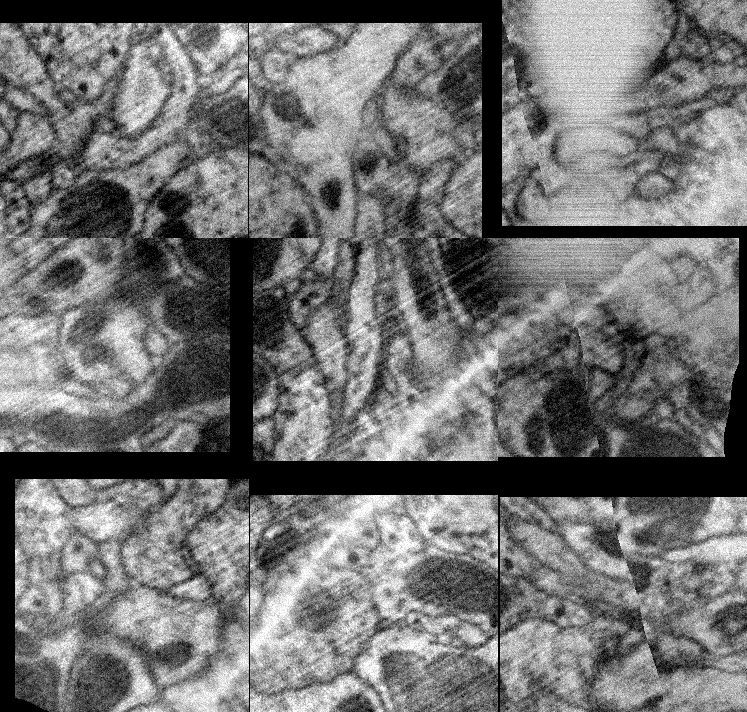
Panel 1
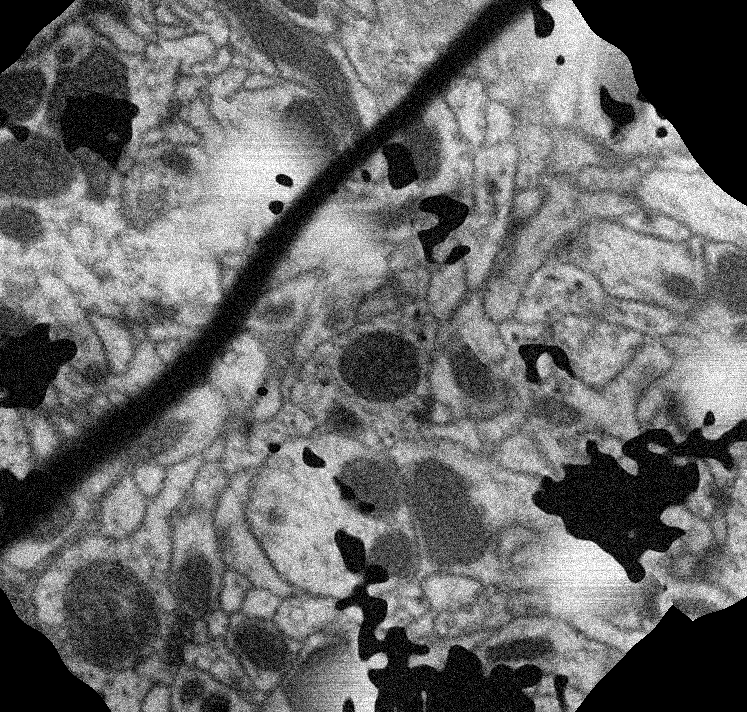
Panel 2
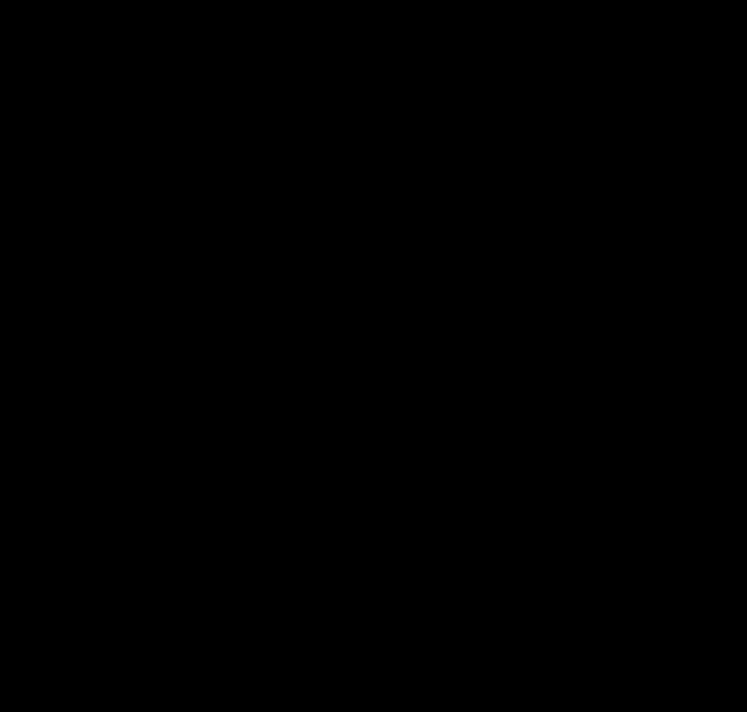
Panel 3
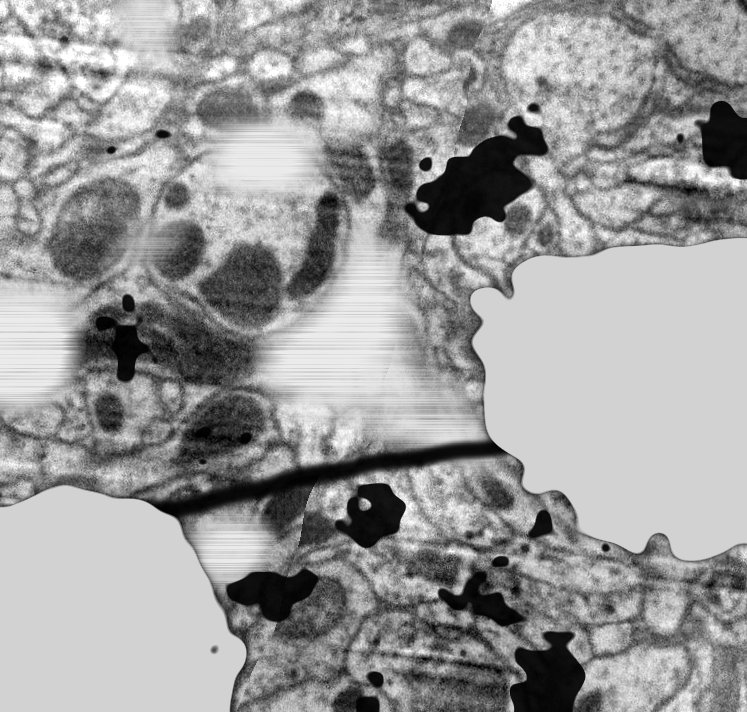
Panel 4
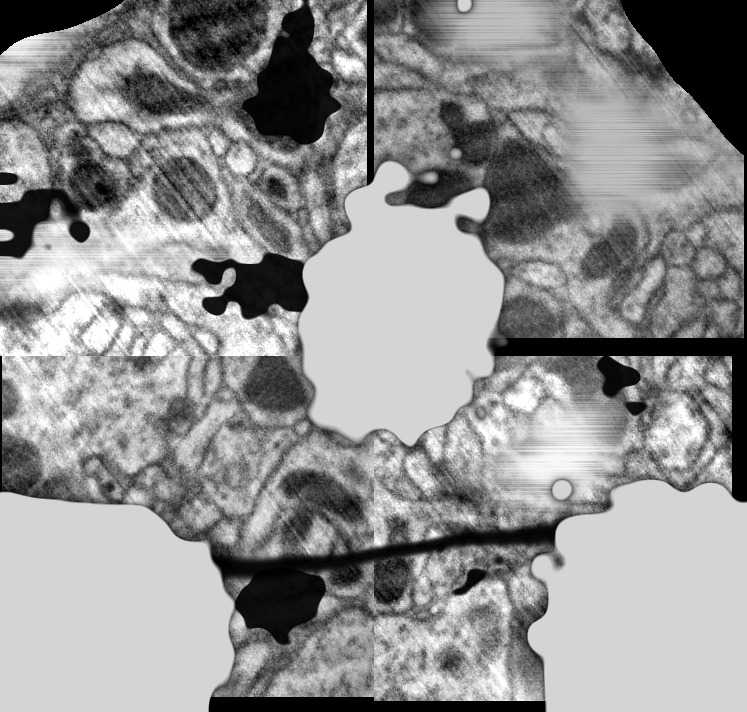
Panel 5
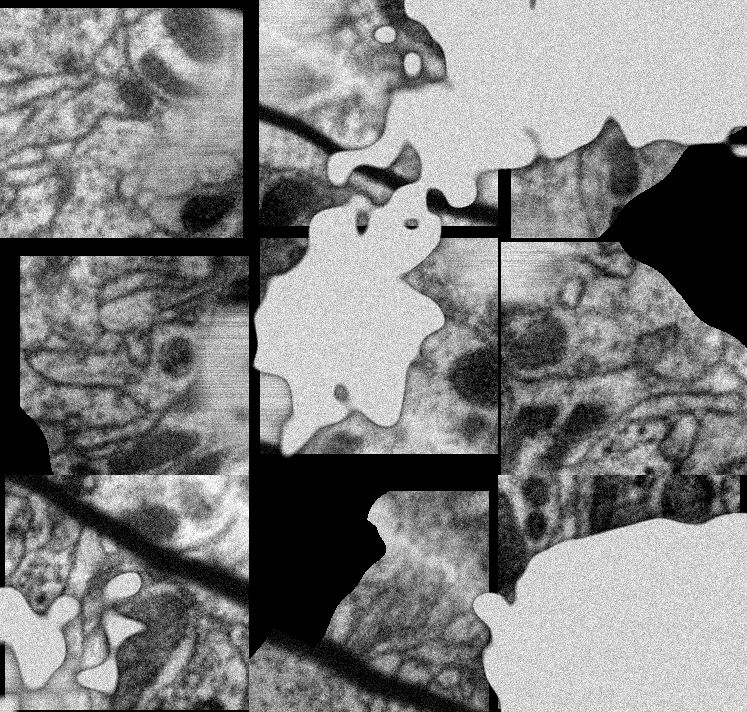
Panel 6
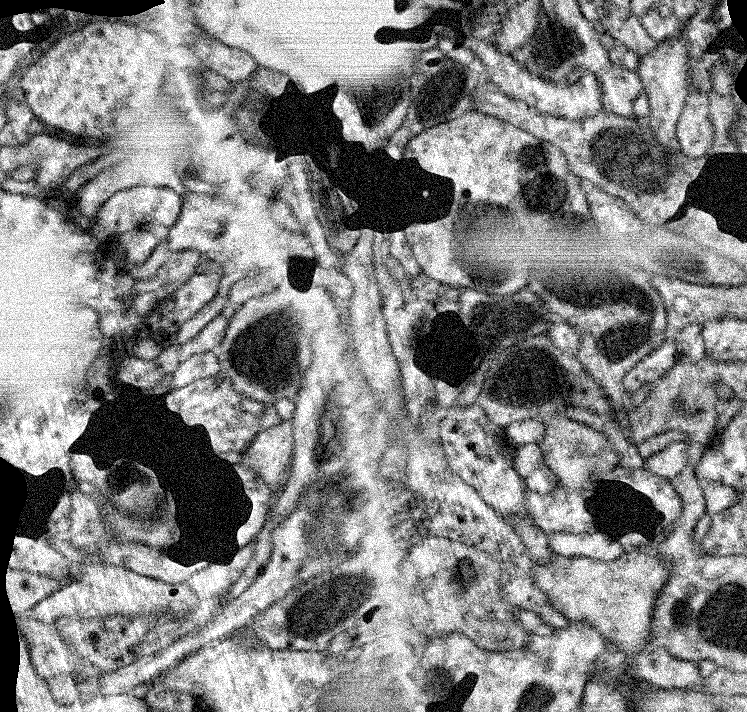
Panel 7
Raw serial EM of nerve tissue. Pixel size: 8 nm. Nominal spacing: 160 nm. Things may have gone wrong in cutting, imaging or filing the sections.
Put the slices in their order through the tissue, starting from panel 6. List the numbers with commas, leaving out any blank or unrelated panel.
6, 4, 1, 7, 5, 2

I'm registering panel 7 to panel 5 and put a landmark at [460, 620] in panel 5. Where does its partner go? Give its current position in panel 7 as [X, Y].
[376, 674]

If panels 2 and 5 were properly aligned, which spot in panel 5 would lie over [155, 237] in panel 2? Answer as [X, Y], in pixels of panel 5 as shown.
[133, 423]

